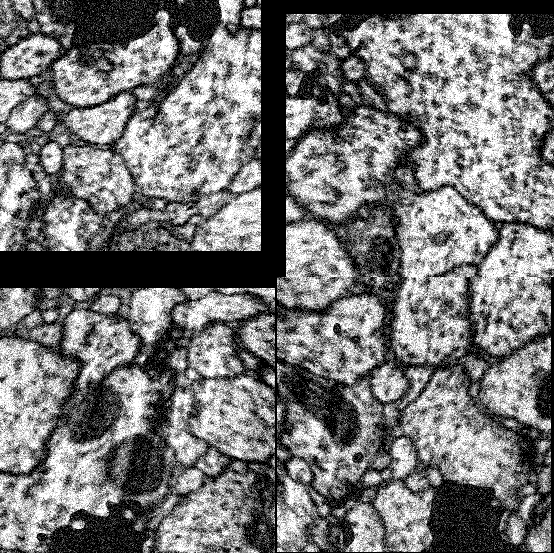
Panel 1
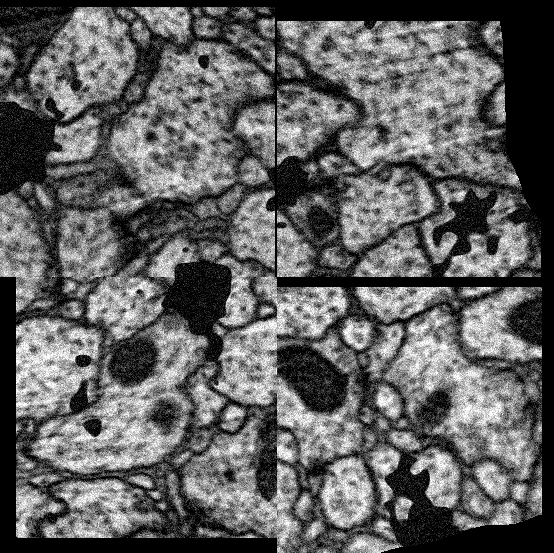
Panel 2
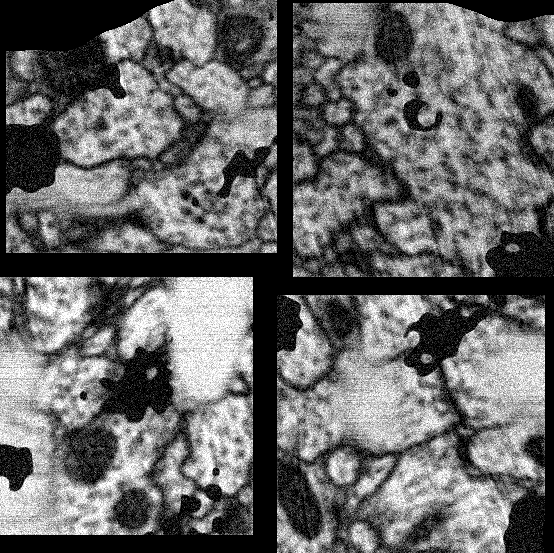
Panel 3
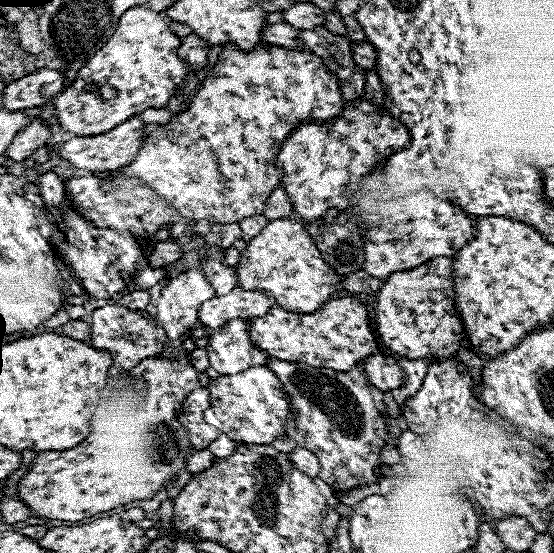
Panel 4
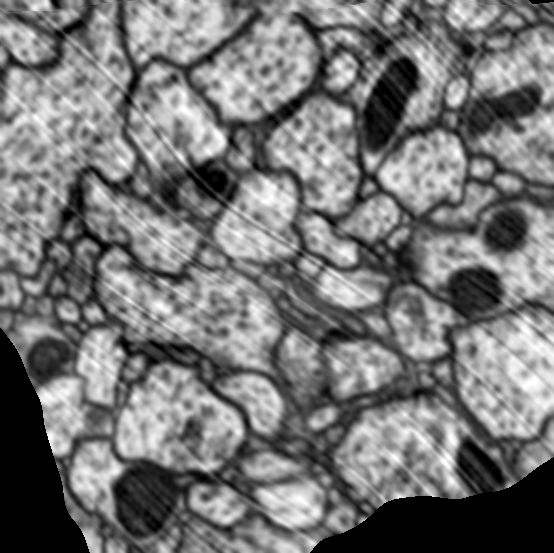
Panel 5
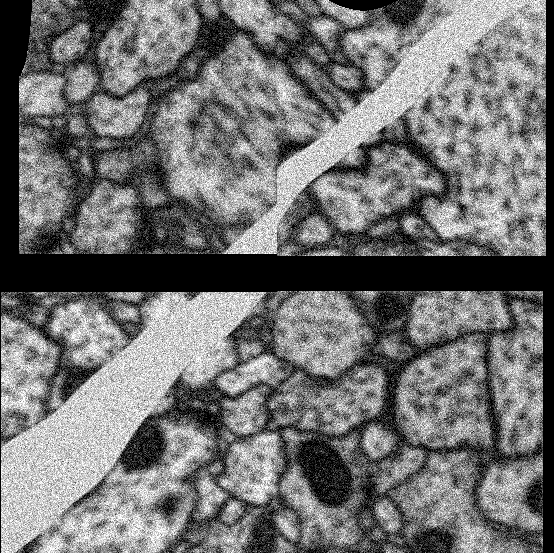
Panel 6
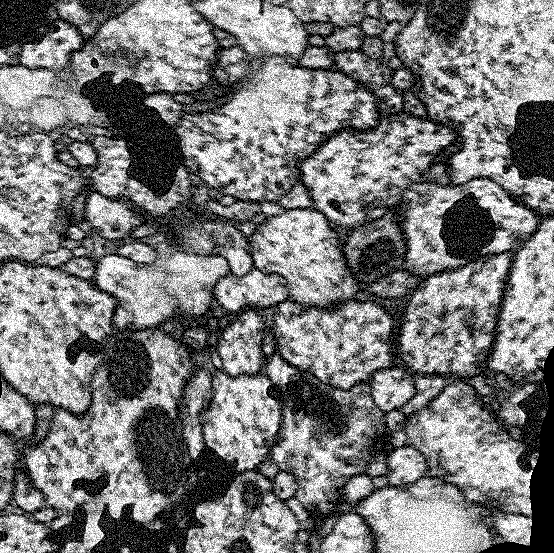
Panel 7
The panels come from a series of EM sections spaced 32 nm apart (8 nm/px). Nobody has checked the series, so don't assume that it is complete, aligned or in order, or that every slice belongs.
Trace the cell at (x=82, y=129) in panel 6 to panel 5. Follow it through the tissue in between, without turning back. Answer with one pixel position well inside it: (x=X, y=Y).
(x=294, y=446)

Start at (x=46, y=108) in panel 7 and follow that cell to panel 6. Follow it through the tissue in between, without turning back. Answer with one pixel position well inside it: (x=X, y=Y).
(x=83, y=81)

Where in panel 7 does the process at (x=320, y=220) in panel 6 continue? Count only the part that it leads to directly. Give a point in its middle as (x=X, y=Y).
(x=299, y=198)

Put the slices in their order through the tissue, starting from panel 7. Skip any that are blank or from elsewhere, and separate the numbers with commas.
7, 1, 4, 5, 3, 2, 6

